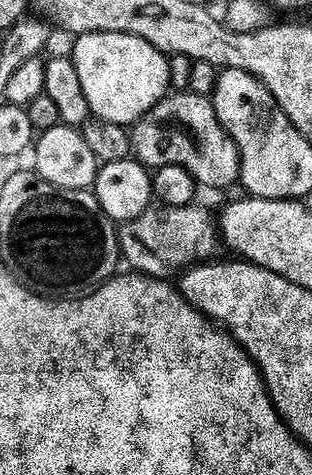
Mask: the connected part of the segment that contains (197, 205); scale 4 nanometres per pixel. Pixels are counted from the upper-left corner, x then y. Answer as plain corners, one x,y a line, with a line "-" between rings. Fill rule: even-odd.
195,202
188,206
152,206
140,218
130,220
127,224
121,225
118,233
118,243
120,245
120,256
123,261
131,264
135,273
149,276
156,280
169,281
177,277
188,268
193,268
196,264
211,263
210,256
210,208
203,202

